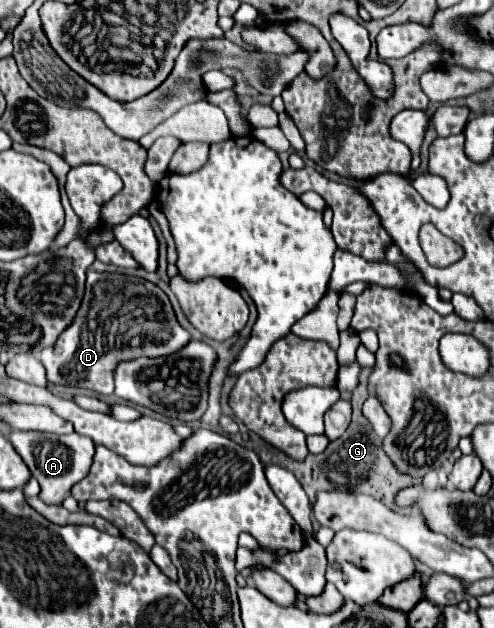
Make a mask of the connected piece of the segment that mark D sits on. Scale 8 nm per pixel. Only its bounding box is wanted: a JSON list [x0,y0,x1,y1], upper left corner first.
[41,270,191,396]

